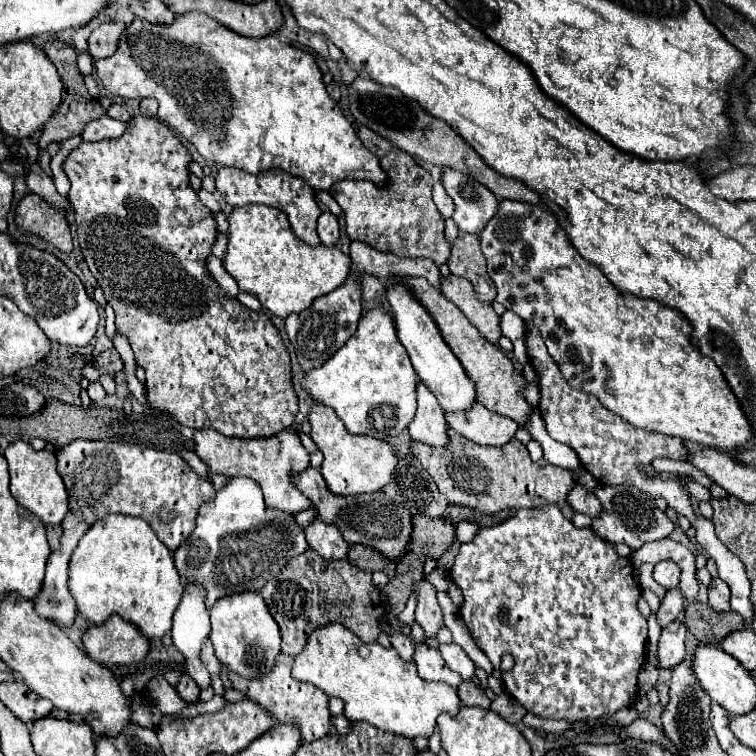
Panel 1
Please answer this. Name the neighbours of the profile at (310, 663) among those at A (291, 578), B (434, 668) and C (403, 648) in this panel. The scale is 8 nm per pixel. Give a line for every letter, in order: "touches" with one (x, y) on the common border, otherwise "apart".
A: touches (329, 623)
B: touches (431, 681)
C: touches (400, 655)

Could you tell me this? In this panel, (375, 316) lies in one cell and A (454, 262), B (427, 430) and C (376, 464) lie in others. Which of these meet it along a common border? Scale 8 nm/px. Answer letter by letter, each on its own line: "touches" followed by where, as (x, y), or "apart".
A: apart
B: touches (416, 404)
C: touches (344, 424)

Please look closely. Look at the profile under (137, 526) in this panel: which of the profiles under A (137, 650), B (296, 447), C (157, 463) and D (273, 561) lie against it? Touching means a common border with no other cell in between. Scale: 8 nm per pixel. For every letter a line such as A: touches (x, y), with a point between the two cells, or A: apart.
A: touches (124, 621)
B: apart
C: touches (142, 519)
D: touches (177, 570)

